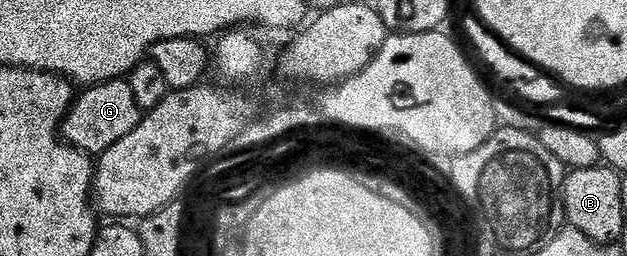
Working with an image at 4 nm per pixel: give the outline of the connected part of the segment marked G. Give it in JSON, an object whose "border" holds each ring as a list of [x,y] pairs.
{"border":[[[128,79],[109,80],[105,84],[86,87],[82,92],[85,93],[82,96],[80,93],[74,99],[68,114],[61,122],[59,132],[66,144],[97,158],[102,152],[111,150],[111,146],[115,146],[119,138],[127,138],[131,130],[141,125],[143,113],[139,102],[135,102],[135,94]]]}

